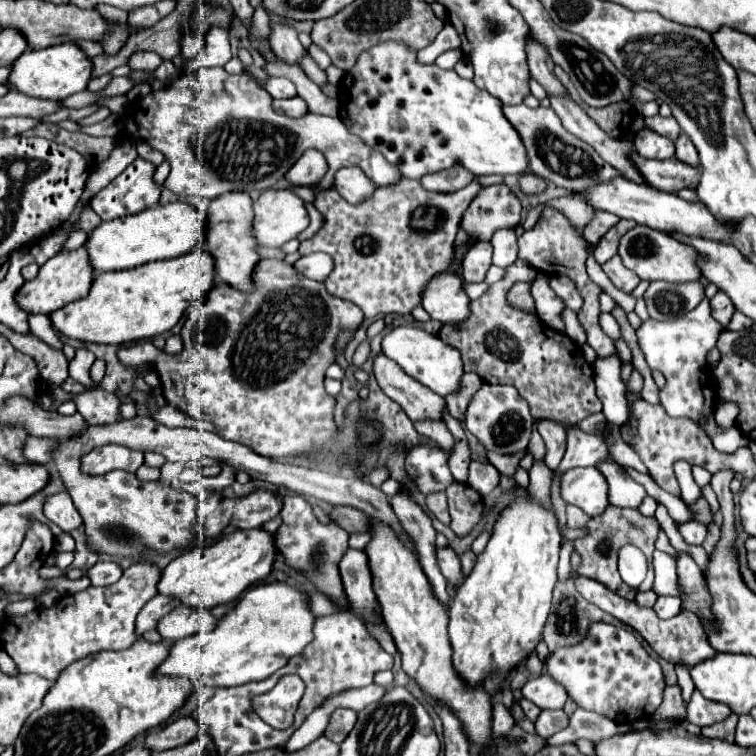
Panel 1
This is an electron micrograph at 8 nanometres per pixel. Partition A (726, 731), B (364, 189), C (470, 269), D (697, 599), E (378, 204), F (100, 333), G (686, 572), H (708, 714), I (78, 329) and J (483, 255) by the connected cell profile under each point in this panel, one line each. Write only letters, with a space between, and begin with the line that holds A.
A
B
C J
D G
E
F I
H

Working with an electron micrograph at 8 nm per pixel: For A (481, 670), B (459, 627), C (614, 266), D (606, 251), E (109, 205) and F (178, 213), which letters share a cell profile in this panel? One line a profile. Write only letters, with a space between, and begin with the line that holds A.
A B
C
D
E
F

